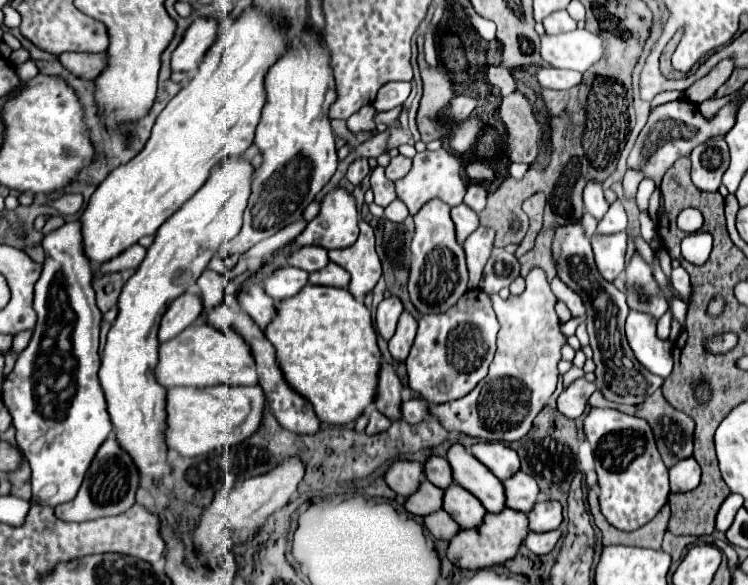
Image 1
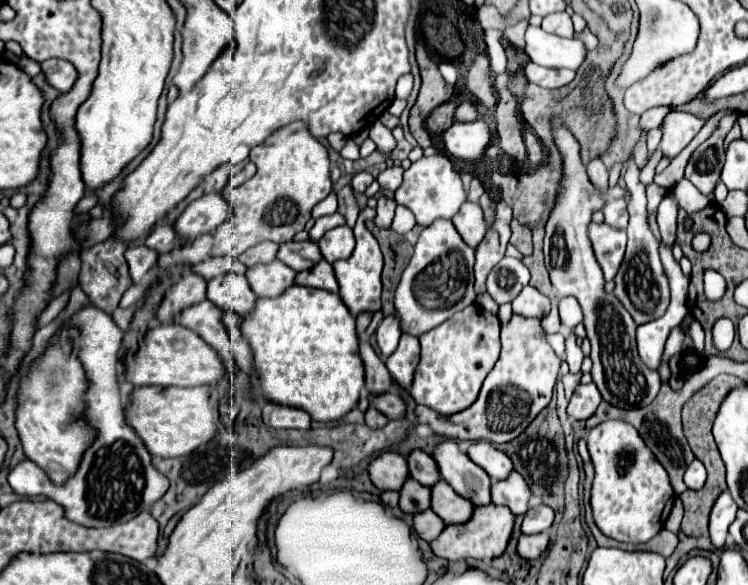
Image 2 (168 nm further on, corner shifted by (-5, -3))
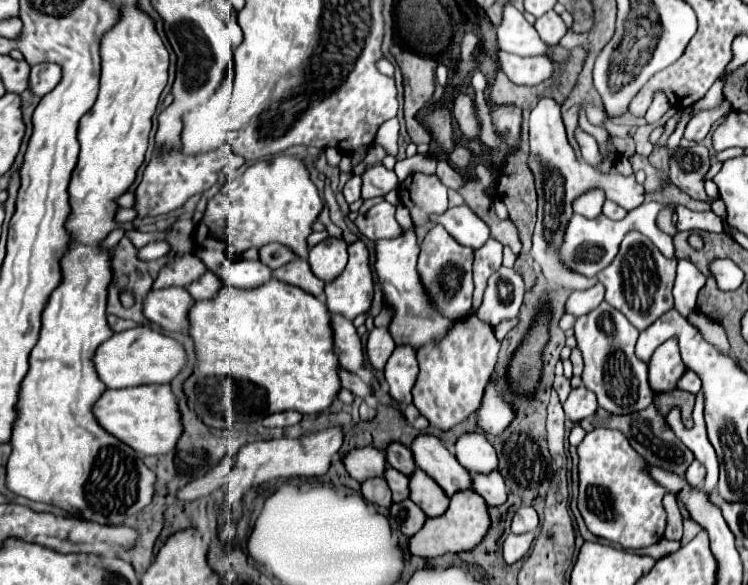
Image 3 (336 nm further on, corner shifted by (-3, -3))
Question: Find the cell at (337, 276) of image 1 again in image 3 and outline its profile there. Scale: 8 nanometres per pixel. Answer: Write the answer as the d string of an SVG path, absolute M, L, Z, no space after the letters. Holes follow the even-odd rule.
M295 259L295 261L275 269L273 275L275 275L275 279L279 279L283 283L301 287L303 291L307 291L315 297L323 297L325 281L321 281L321 279L317 279L317 275L313 275L307 259Z

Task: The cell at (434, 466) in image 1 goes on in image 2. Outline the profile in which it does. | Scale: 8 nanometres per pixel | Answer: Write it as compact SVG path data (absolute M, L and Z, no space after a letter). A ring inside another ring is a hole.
M415 449L409 453L407 457L407 465L409 465L409 475L419 481L421 485L435 485L439 481L439 469L435 467L435 461L431 459L429 453Z

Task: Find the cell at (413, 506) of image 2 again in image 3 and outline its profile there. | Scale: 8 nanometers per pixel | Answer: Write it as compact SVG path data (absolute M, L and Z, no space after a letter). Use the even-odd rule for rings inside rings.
M389 467L387 473L385 473L385 481L389 483L389 487L393 491L393 501L395 503L409 497L409 477L407 475L401 475L397 469Z

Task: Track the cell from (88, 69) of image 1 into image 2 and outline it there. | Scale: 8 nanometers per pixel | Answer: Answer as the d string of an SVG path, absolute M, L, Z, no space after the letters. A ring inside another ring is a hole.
M47 59L41 63L41 71L47 77L47 83L57 91L69 91L69 87L77 79L77 69L69 61L61 59Z

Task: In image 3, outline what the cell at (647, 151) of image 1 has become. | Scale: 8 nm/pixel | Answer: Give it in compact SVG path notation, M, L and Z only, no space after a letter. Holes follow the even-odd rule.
M723 109L705 111L705 113L695 115L695 117L687 123L683 137L685 137L685 139L689 139L689 141L701 141L701 139L709 133L711 125L713 125L715 121L719 121L723 115L725 115L725 111L723 111Z

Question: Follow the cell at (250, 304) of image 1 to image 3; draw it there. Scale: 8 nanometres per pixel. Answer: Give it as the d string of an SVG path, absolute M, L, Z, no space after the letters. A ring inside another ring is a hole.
M207 271L201 279L197 279L193 285L187 287L187 291L193 295L193 299L197 301L205 301L205 299L215 299L217 291L223 287L221 279L217 279L217 273Z

